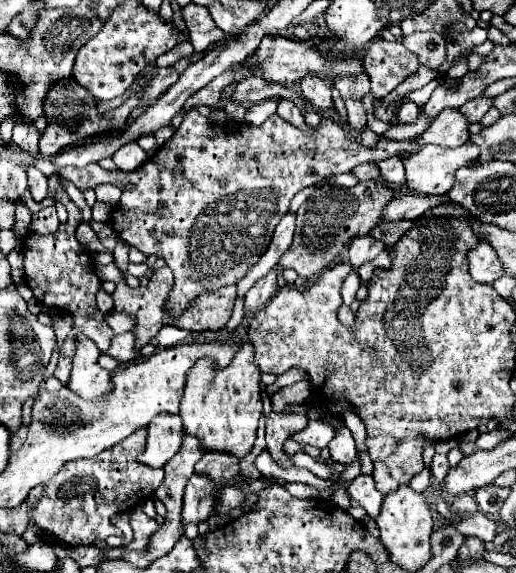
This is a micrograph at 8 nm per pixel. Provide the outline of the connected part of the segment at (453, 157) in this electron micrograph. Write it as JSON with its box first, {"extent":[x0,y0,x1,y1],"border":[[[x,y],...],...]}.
{"extent":[401,143,479,195],"border":[[[465,143],[461,147],[455,149],[443,149],[441,145],[425,145],[423,149],[419,149],[417,153],[411,153],[407,157],[401,157],[403,165],[405,165],[405,187],[413,189],[415,193],[421,195],[443,195],[453,187],[455,181],[455,171],[463,165],[477,165],[477,155],[479,155],[479,147],[473,143]]]}

